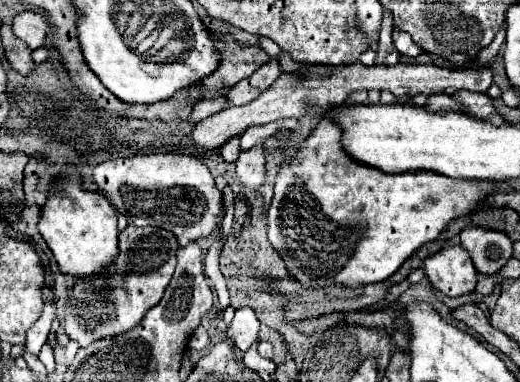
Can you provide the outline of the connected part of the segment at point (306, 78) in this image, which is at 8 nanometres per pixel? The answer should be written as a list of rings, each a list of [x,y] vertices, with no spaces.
[[[359,63],[351,65],[313,65],[309,69],[301,69],[295,73],[281,73],[281,77],[255,101],[243,107],[225,107],[223,111],[203,119],[191,133],[191,139],[201,145],[203,149],[217,149],[227,139],[239,137],[245,133],[247,127],[253,125],[267,125],[271,121],[279,121],[285,117],[301,117],[307,107],[327,109],[329,105],[341,105],[345,99],[359,89],[389,89],[395,97],[403,97],[407,93],[447,93],[453,95],[455,91],[487,92],[493,83],[493,69],[489,65],[475,67],[475,69],[452,69],[427,65],[427,63],[397,63],[393,67],[375,65],[375,67],[361,67]]]

